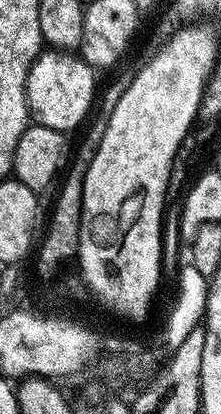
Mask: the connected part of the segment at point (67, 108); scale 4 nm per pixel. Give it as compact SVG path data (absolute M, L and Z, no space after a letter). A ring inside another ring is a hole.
M45 51L31 67L25 84L30 118L41 126L51 127L64 133L71 132L88 118L92 110L93 75L95 69L73 51Z

